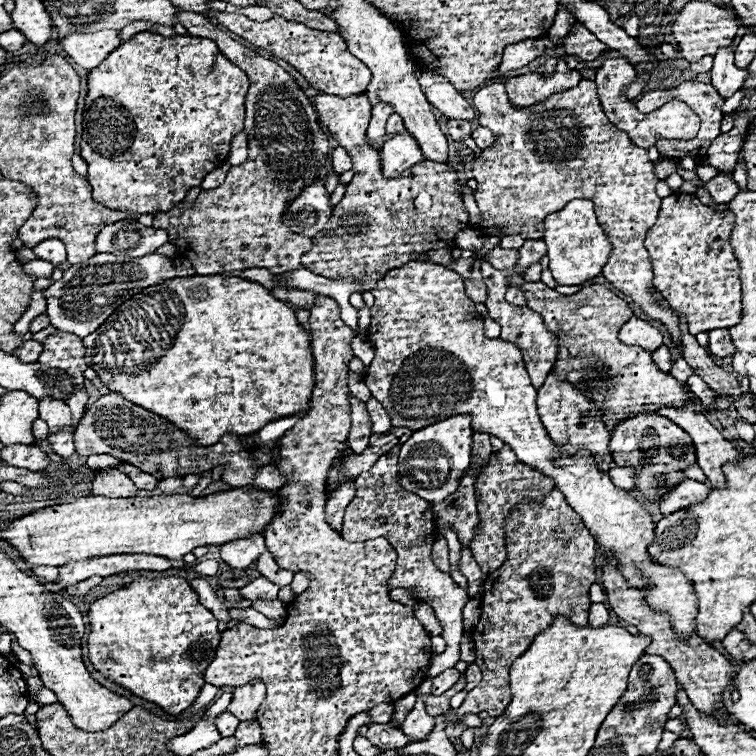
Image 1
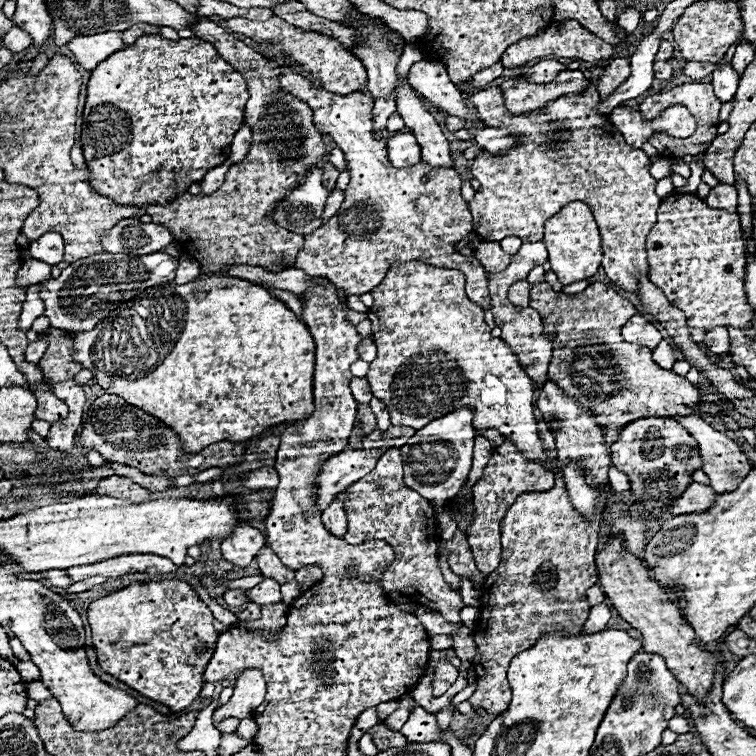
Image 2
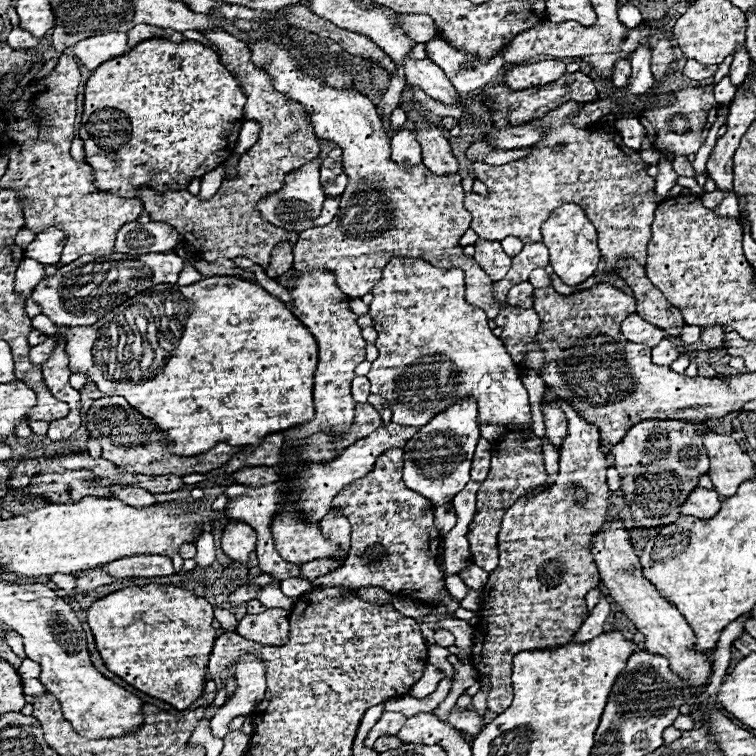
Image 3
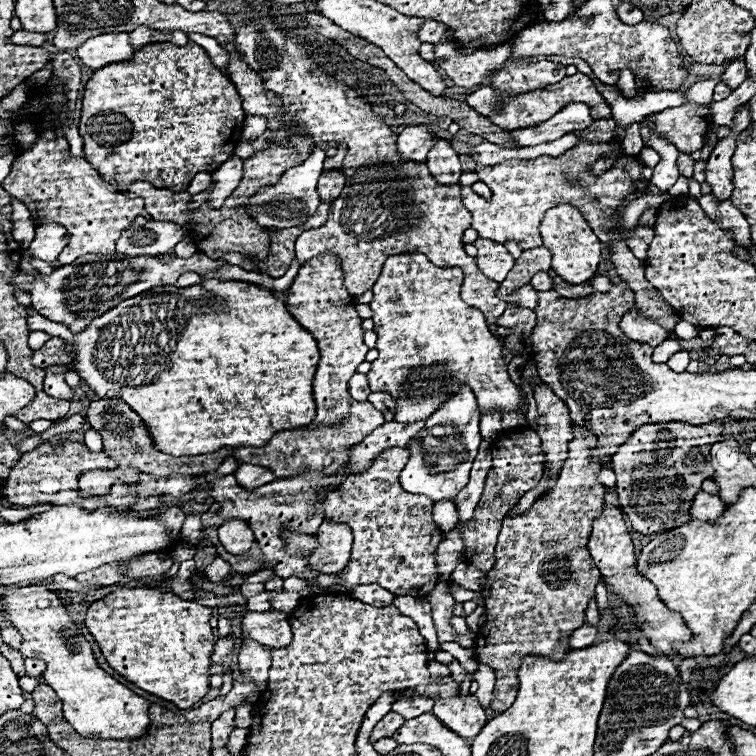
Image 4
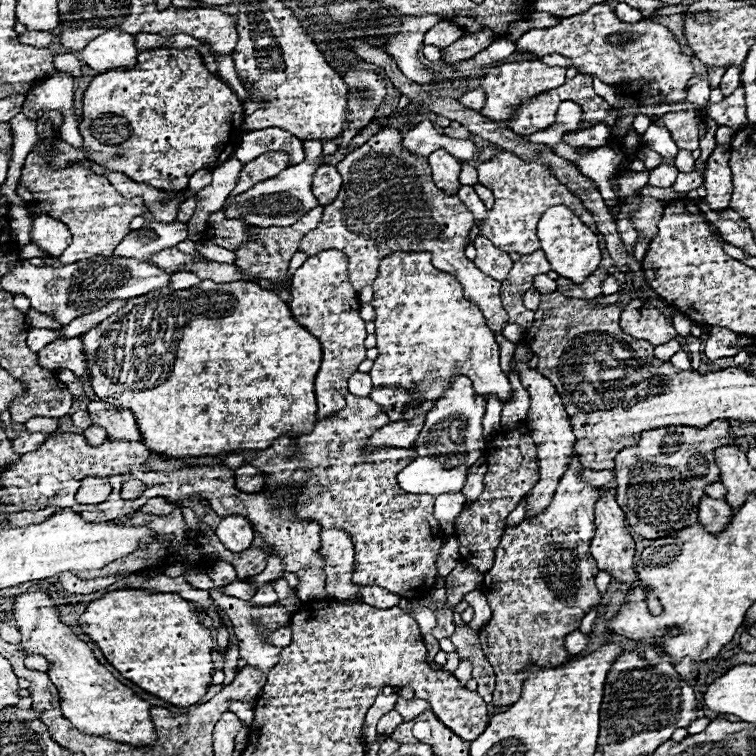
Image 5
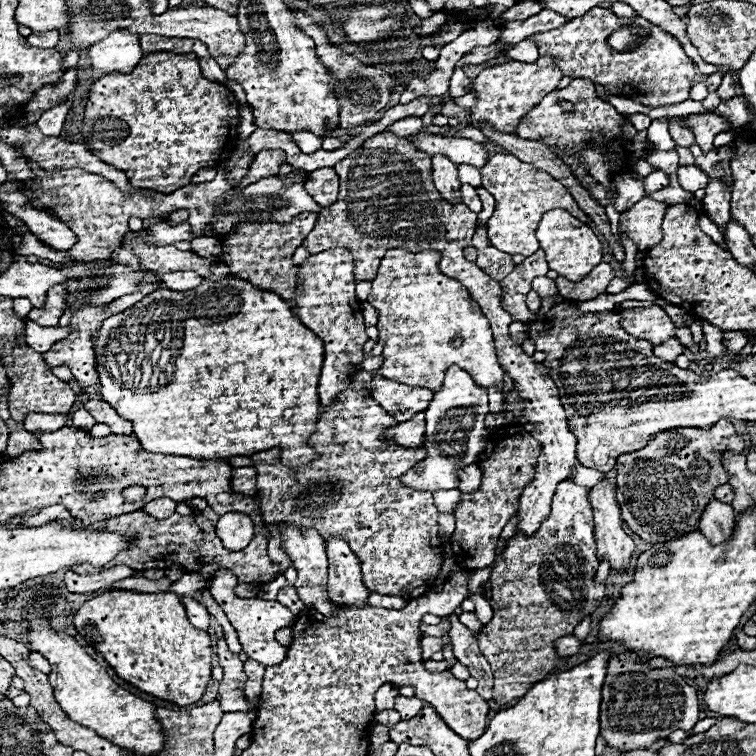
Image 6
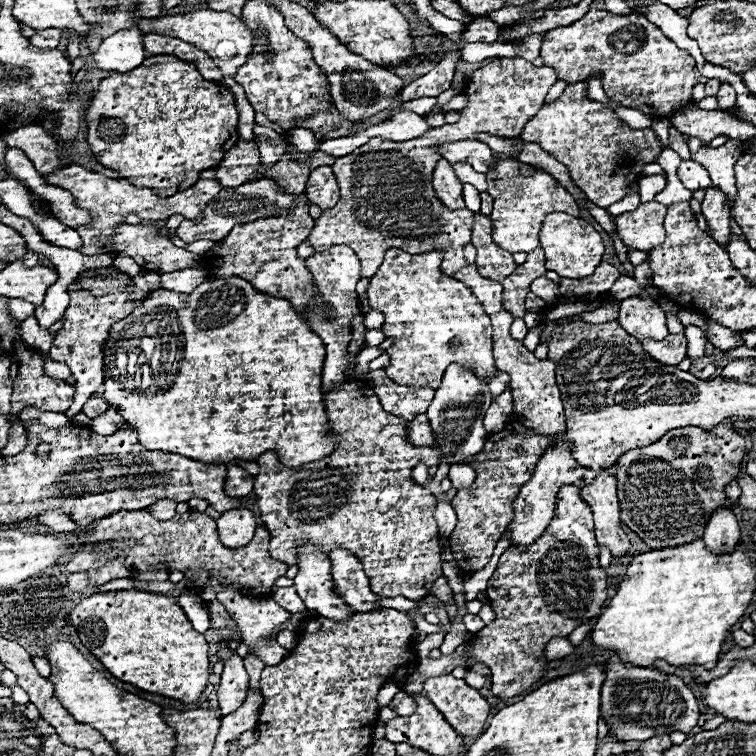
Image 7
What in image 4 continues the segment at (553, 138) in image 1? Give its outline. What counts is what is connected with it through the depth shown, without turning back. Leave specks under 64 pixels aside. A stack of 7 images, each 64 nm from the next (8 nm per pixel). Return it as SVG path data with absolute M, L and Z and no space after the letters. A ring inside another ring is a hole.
M582 142L580 146L570 148L558 158L540 156L534 160L506 160L504 164L494 164L494 166L478 164L476 172L480 176L480 182L490 186L494 194L488 204L471 187L461 187L461 196L465 193L465 196L462 196L462 202L472 214L472 228L478 230L478 236L494 240L498 244L514 240L522 250L538 248L543 245L539 226L540 220L544 218L544 212L548 208L554 208L556 204L572 204L574 208L582 212L582 216L586 218L590 228L596 232L596 236L600 236L600 242L606 248L610 248L610 234L612 234L610 230L614 230L622 234L628 248L634 252L638 260L646 260L646 250L648 250L648 244L652 242L654 230L638 226L634 236L626 238L620 228L620 214L630 200L644 194L648 182L640 180L642 164L638 162L638 158L626 156L620 150L620 146L616 150L614 142L606 142L606 144ZM612 152L618 154L618 162L614 164L614 168L604 172L604 176L600 178L592 176L588 166L594 164L600 156L612 154Z

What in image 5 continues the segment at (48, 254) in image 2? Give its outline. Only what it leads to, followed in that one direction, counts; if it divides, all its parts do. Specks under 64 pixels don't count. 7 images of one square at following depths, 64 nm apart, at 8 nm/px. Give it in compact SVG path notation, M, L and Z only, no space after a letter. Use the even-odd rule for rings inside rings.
M30 214L30 220L32 220L32 242L36 242L52 258L58 258L72 242L72 234L68 232L66 224L52 220L52 216Z

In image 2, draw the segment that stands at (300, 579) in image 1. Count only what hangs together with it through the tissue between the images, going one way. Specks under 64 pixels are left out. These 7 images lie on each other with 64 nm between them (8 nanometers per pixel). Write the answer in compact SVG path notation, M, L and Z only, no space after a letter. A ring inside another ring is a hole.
M304 566L304 568L296 570L296 580L300 586L304 586L304 590L308 590L312 584L316 584L322 576L324 576L324 572L320 566Z

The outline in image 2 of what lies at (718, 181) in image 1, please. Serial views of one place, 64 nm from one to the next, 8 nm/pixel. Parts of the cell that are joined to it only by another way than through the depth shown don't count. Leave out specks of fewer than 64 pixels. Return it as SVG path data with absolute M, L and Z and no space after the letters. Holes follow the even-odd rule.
M718 184L710 190L706 204L710 208L720 208L726 212L736 212L736 204L738 204L738 192L734 186L728 184Z

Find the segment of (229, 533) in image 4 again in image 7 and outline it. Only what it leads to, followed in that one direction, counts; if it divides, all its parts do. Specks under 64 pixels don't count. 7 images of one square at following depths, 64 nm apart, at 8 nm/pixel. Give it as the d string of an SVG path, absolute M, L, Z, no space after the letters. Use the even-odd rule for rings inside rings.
M234 508L222 512L218 518L218 536L220 542L228 548L240 548L248 544L254 536L256 520L252 510L248 508Z

